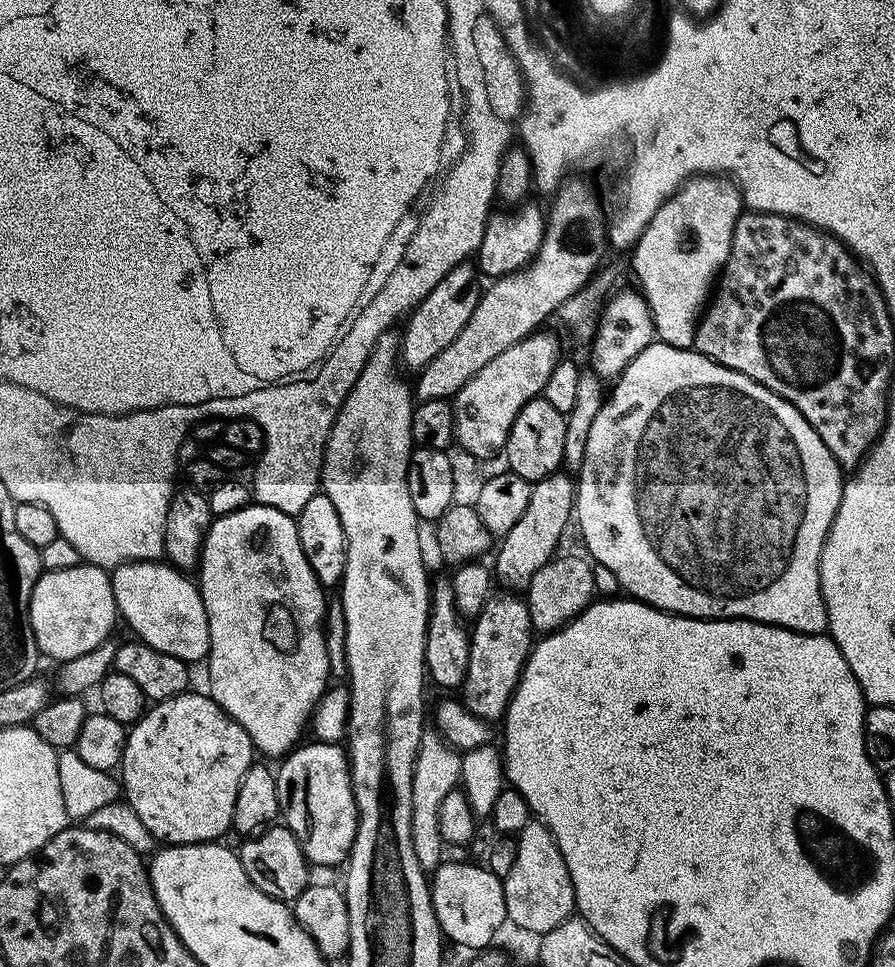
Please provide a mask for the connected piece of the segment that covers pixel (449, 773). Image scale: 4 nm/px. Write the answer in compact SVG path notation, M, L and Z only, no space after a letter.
M426 730L420 739L411 782L411 837L414 838L414 852L418 855L418 862L426 870L435 869L444 856L441 850L444 848L444 841L439 826L439 807L447 794L459 785L460 757L437 731Z

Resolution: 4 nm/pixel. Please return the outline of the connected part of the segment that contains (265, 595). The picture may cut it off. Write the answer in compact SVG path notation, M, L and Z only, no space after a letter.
M255 502L249 503L248 507L242 510L234 510L234 514L215 517L208 525L204 534L204 543L200 546L199 572L199 592L202 602L205 604L206 618L209 619L209 650L206 657L209 688L207 691L216 701L216 705L228 716L233 716L242 726L242 730L246 730L246 734L250 734L253 749L257 753L265 752L268 756L276 756L275 758L283 757L301 743L300 735L304 730L306 732L306 725L309 723L316 704L330 684L328 681L328 675L330 675L328 667L329 641L326 639L324 625L326 620L326 595L324 596L324 593L326 592L311 568L310 562L307 561L306 554L303 553L297 521L291 516L282 514L282 510L274 510L270 506Z

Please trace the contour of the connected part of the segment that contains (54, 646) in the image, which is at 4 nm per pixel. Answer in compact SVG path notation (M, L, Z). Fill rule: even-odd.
M81 562L70 570L44 572L32 591L28 617L41 653L55 662L90 654L113 635L118 613L111 575L97 564Z

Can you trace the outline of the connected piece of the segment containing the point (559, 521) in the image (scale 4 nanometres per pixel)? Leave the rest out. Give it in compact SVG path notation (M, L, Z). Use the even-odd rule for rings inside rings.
M557 470L546 478L535 481L530 490L530 502L522 518L505 536L499 537L496 552L494 576L501 585L512 590L524 590L538 570L557 555L556 547L564 536L564 531L574 520L576 507L576 480L567 471Z

